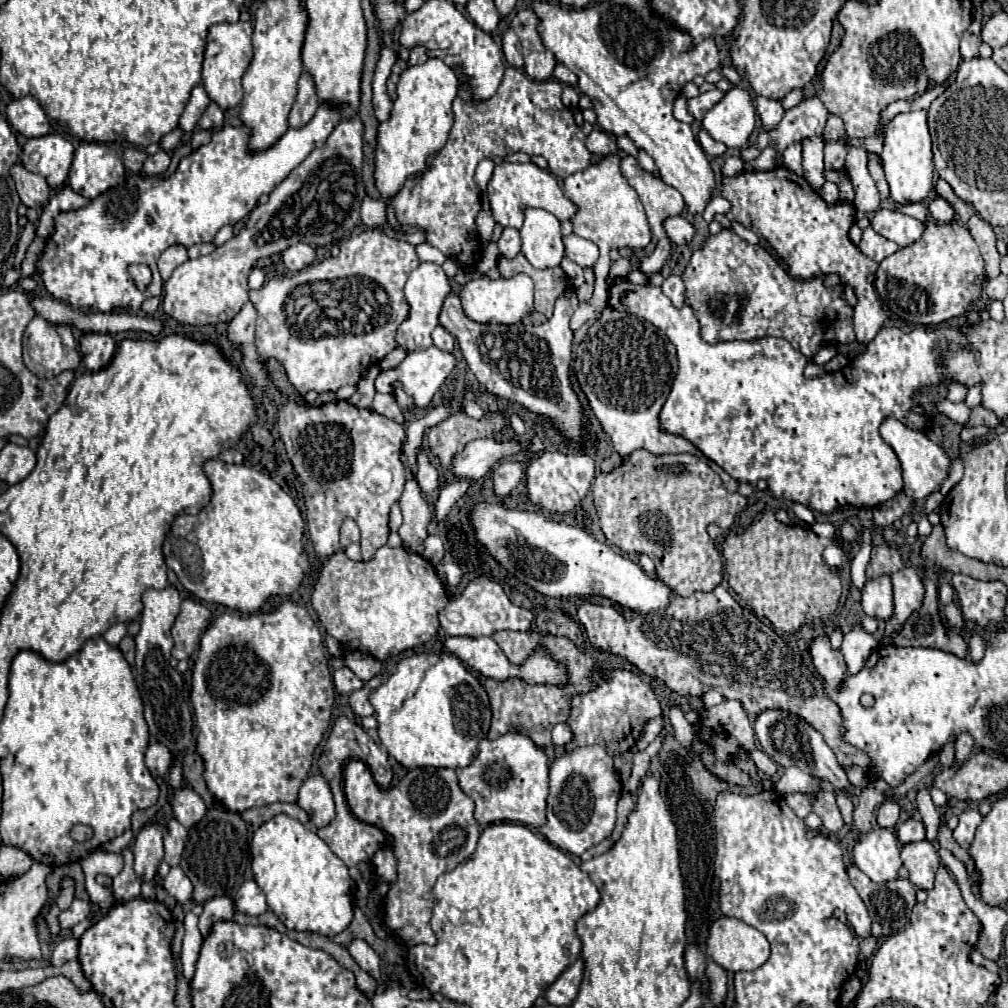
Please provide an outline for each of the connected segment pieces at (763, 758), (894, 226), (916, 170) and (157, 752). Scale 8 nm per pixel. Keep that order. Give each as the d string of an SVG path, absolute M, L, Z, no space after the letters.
M760 748L750 750L750 758L756 762L756 766L758 766L758 770L760 770L762 774L766 774L766 776L774 776L774 774L776 774L778 764L776 764L766 752L762 752Z
M880 208L872 216L872 228L898 246L910 246L922 238L924 224L892 208Z
M926 110L898 114L886 128L886 140L882 150L882 162L886 180L890 184L892 200L898 204L922 202L934 188L934 166L932 166L932 142L926 124Z
M150 744L148 750L146 750L146 766L150 770L150 774L156 778L156 776L164 776L170 768L170 762L172 762L172 756L168 752L168 748L164 744Z

